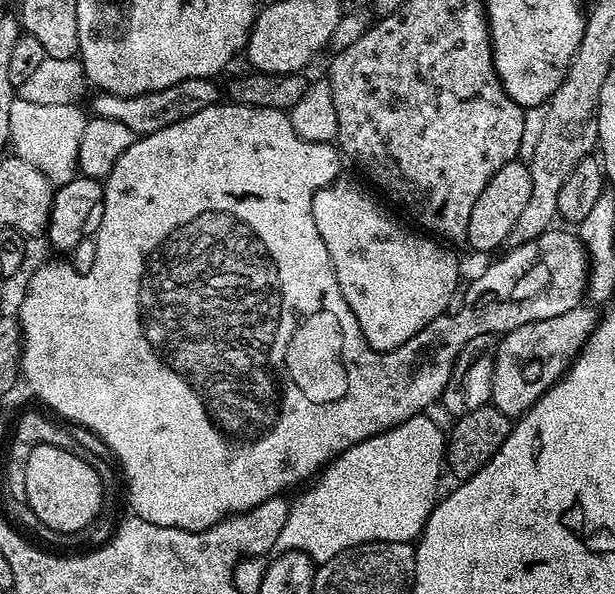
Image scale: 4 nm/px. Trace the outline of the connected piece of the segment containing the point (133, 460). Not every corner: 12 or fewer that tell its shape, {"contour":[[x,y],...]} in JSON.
{"contour":[[211,105],[44,265],[23,380],[131,512],[199,531],[585,300],[553,227],[372,349],[318,235],[341,176]]}

